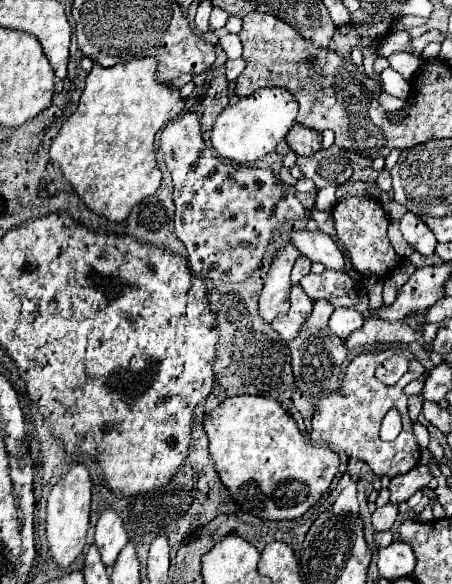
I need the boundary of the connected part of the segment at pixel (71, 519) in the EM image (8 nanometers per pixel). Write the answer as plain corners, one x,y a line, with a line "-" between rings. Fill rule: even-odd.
82,464
70,468
66,476
62,476
50,496
48,496
48,516
46,516
46,536
50,546
50,556
60,566
70,566
82,552
86,544
86,530
90,518
90,500
92,500
92,480
88,470

